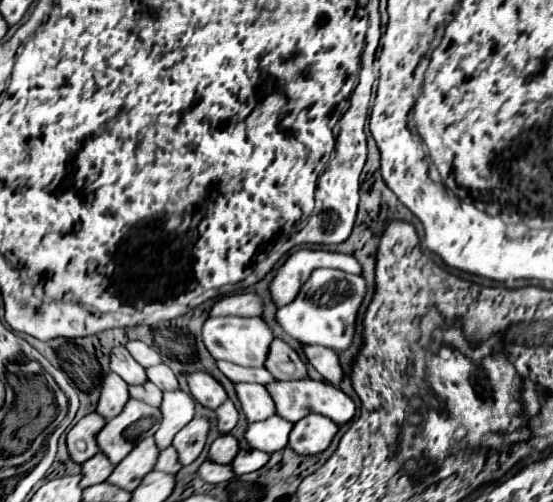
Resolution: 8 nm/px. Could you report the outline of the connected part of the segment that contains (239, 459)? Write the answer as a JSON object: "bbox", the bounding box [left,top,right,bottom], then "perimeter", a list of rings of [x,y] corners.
{"bbox":[232,449,270,475],"perimeter":[[[246,449],[246,451],[238,451],[238,455],[232,461],[232,469],[236,475],[244,475],[244,473],[252,473],[260,467],[264,467],[268,463],[270,455],[262,453],[262,451],[254,451],[254,449]]]}

